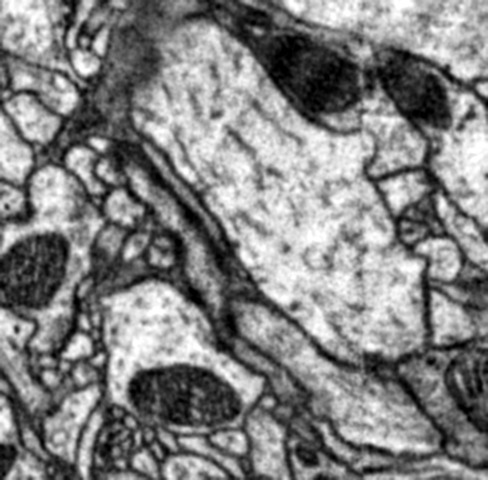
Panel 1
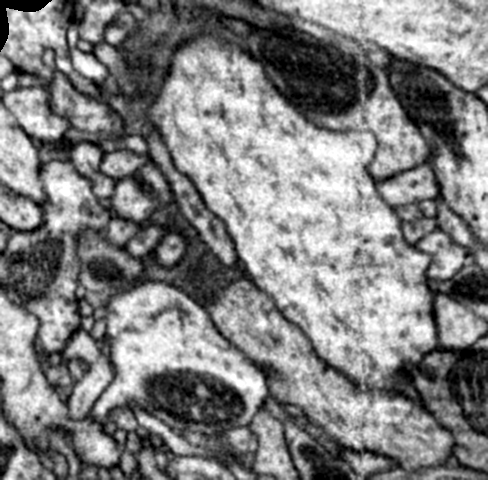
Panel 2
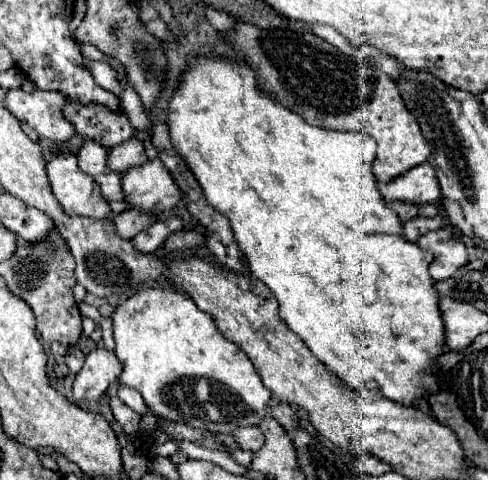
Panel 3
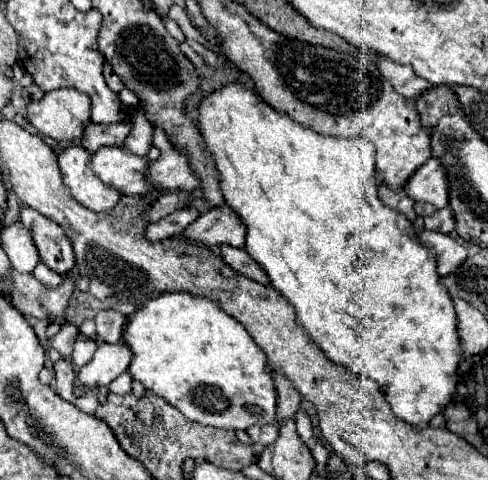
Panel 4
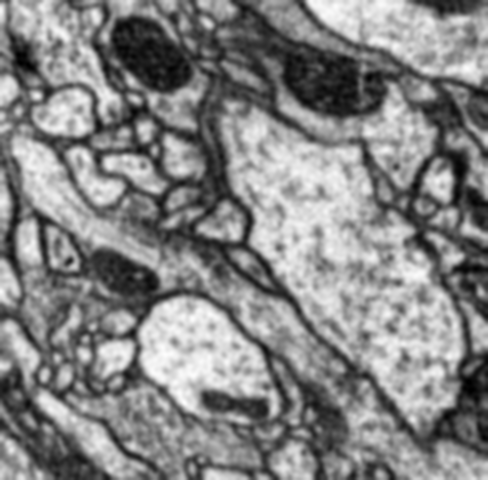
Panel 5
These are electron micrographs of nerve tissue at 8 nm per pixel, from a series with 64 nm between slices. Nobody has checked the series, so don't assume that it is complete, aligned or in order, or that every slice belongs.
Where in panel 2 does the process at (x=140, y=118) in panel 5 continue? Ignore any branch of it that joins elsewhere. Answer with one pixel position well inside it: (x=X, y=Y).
(x=119, y=163)

